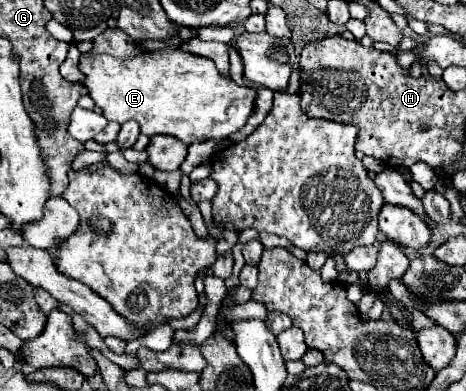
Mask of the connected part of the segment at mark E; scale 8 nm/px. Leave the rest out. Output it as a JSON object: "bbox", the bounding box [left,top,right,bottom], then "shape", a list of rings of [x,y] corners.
{"bbox":[78,48,256,144],"shape":[[[164,48],[154,52],[144,52],[134,58],[114,58],[110,54],[80,54],[78,68],[84,74],[82,84],[88,88],[88,96],[102,108],[106,120],[110,122],[126,122],[136,120],[140,124],[140,132],[146,136],[168,134],[184,144],[194,144],[202,140],[224,140],[236,130],[240,130],[252,114],[256,90],[238,86],[236,82],[228,82],[218,74],[216,64],[210,58],[202,58],[180,48]]]}

